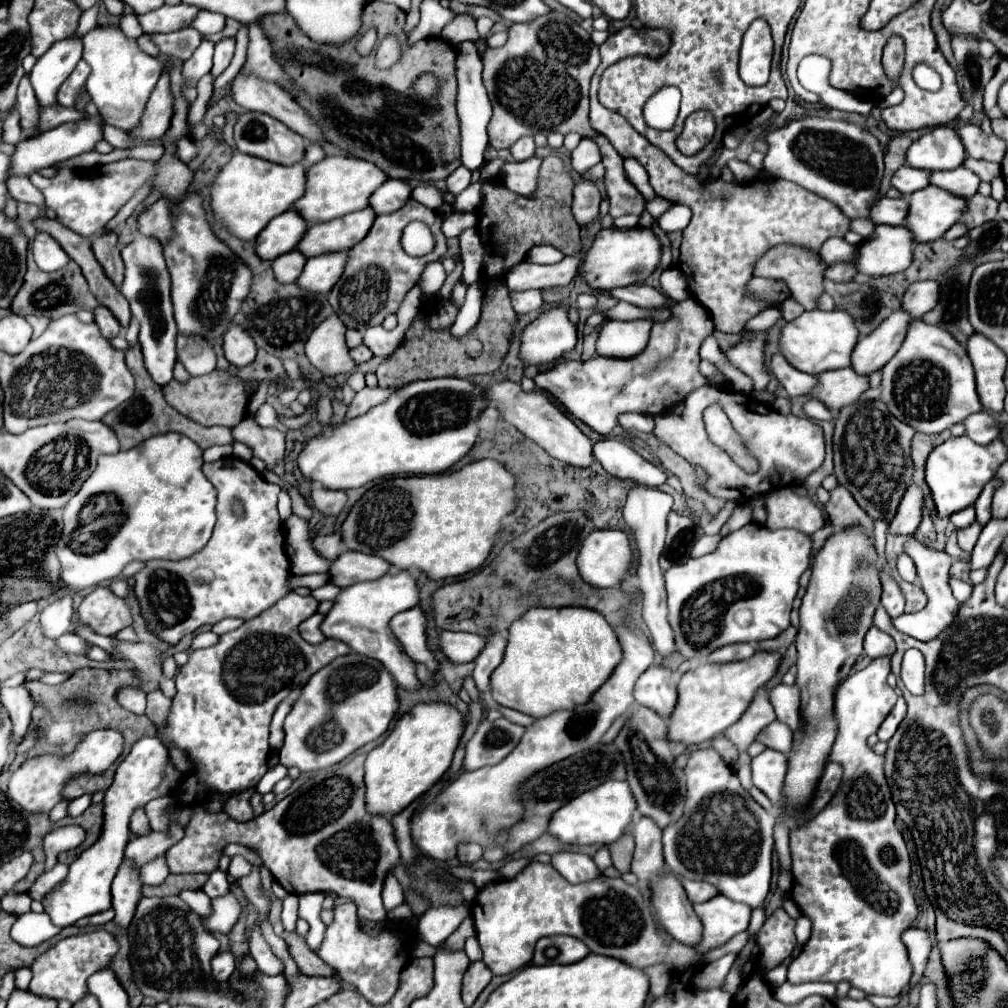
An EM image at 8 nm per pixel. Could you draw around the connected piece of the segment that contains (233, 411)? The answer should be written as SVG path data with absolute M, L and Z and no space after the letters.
M215 370L211 374L191 378L187 384L171 380L163 388L163 392L165 392L165 400L175 410L179 410L187 418L195 420L197 424L203 424L203 426L219 424L219 426L233 428L247 414L247 390L245 390L245 386L249 386L249 384L257 384L257 382L243 382L243 380L231 376L231 374L223 372L223 370Z

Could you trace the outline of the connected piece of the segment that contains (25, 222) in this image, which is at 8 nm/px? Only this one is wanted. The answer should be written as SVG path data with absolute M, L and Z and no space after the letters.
M18 203L17 224L23 230L25 236L31 241L34 239L38 231L33 226L33 220L40 215L40 210L36 205L28 203Z

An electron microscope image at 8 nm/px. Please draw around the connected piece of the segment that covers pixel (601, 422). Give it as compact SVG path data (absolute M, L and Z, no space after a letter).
M691 298L675 302L669 310L671 316L667 320L653 324L649 344L641 354L623 360L597 354L585 362L565 360L551 370L539 372L533 378L537 388L553 394L573 416L603 436L617 426L619 414L639 412L655 416L671 412L689 392L709 384L699 374L699 346L713 332L713 322L707 310Z

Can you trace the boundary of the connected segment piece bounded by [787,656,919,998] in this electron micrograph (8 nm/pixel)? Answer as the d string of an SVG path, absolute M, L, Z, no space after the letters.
M881 656L881 658L871 660L871 664L867 668L851 674L843 684L839 684L839 688L835 692L835 718L837 718L839 730L837 730L837 740L833 744L833 750L829 754L829 760L831 762L839 762L845 768L845 774L843 774L843 780L841 780L839 790L833 796L833 800L815 818L811 818L807 824L803 824L801 828L791 830L791 856L793 856L793 890L791 892L793 892L793 900L799 906L799 910L805 916L809 916L811 922L813 922L811 938L803 946L801 954L789 964L789 976L787 976L787 980L791 980L793 984L801 984L801 982L833 982L833 984L837 984L841 980L847 980L851 986L863 990L865 994L877 994L877 996L889 996L889 998L893 998L893 996L899 996L901 994L901 990L909 984L909 980L913 976L913 966L911 966L911 962L907 958L907 948L901 942L901 932L907 930L911 926L911 922L919 914L917 904L915 904L915 898L911 894L911 886L909 886L911 862L909 862L909 852L907 852L905 840L903 840L901 832L895 826L895 806L893 806L891 792L889 792L889 786L887 786L887 780L885 780L885 774L883 774L883 756L877 756L867 746L867 736L877 732L877 728L881 726L881 722L885 720L885 716L891 712L891 708L897 702L895 690L887 684L889 672L891 672L891 656Z

